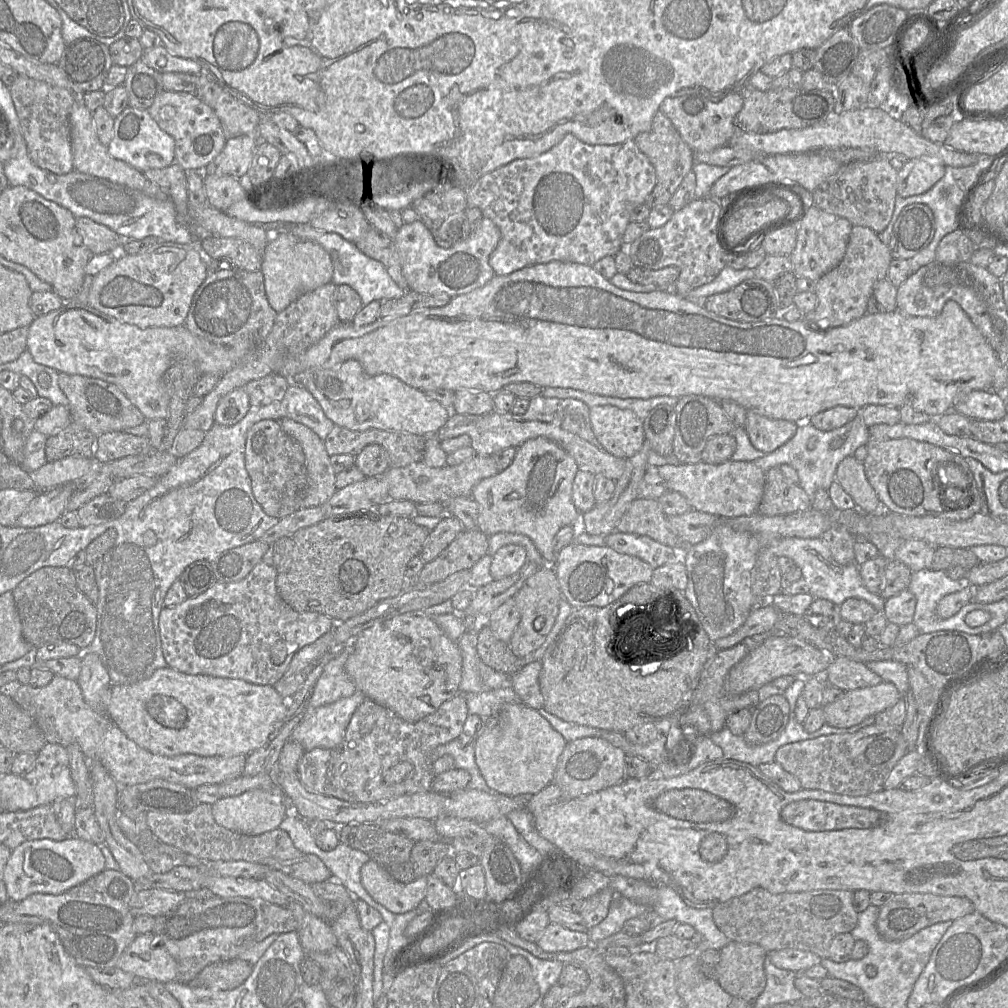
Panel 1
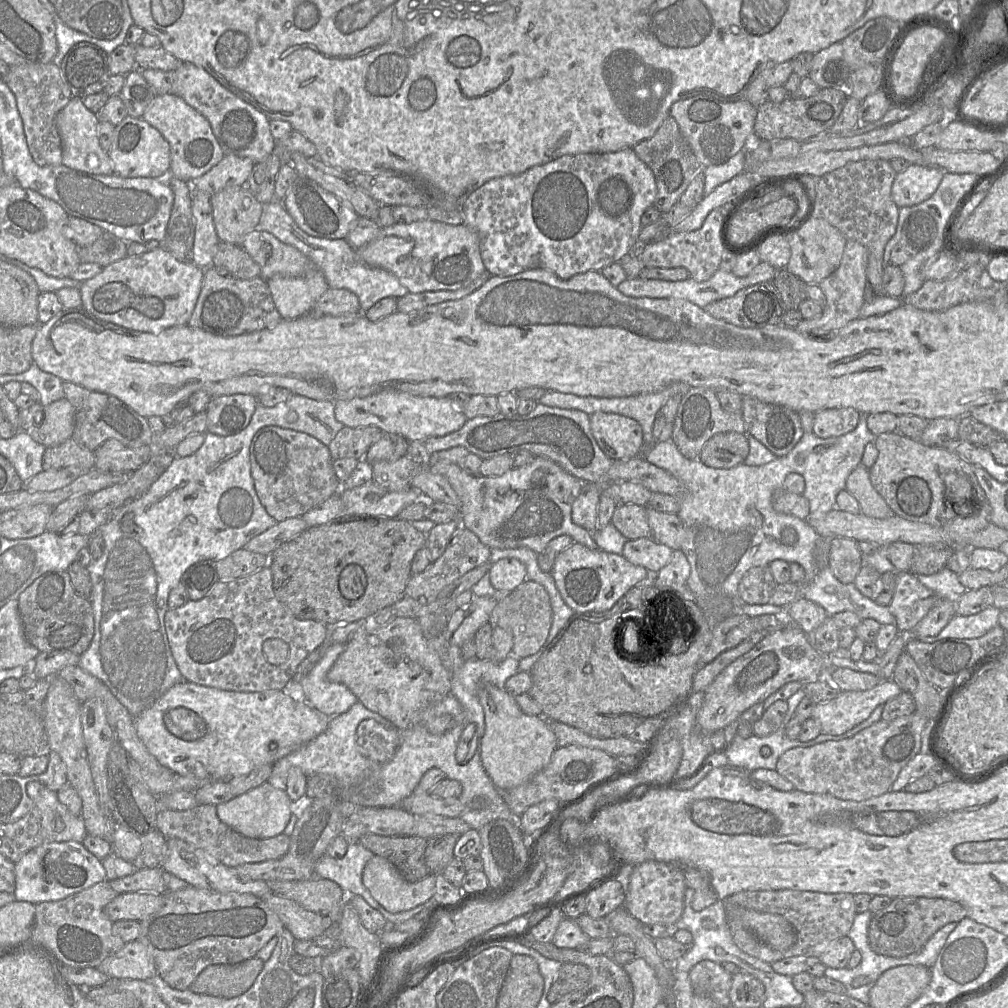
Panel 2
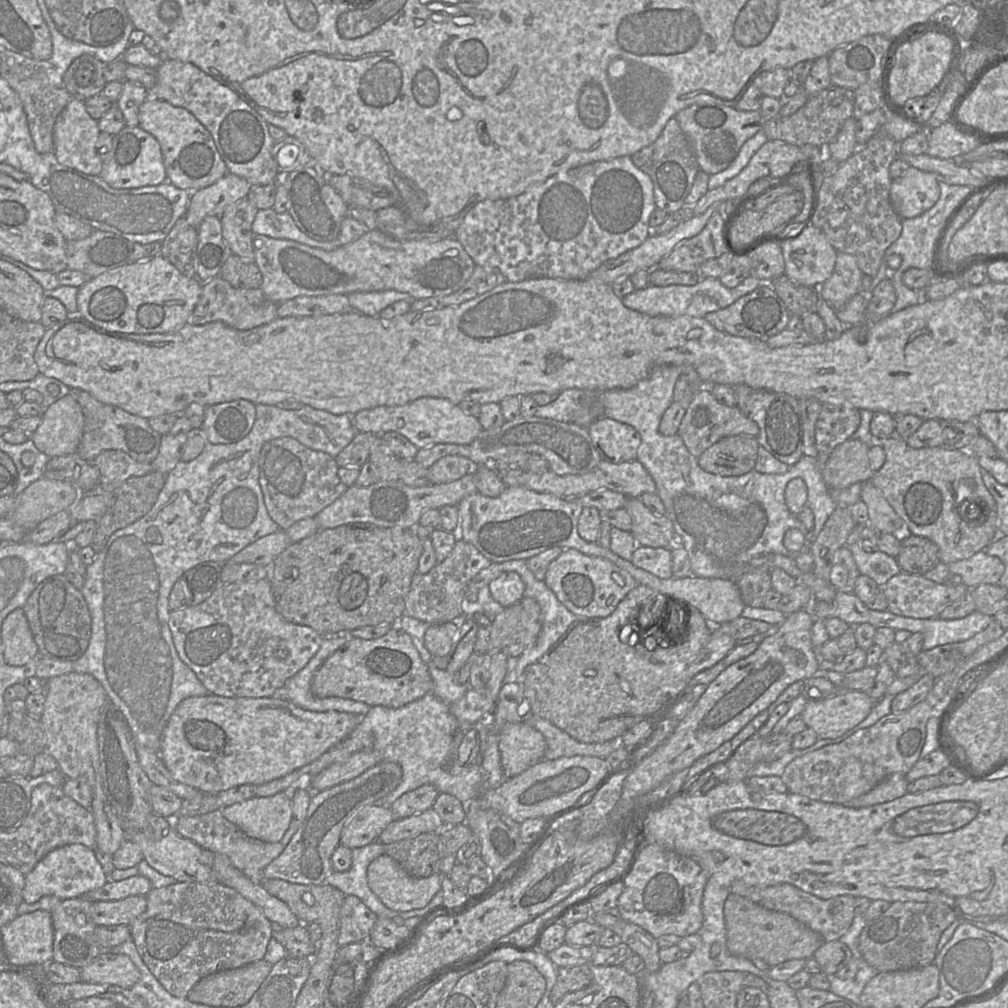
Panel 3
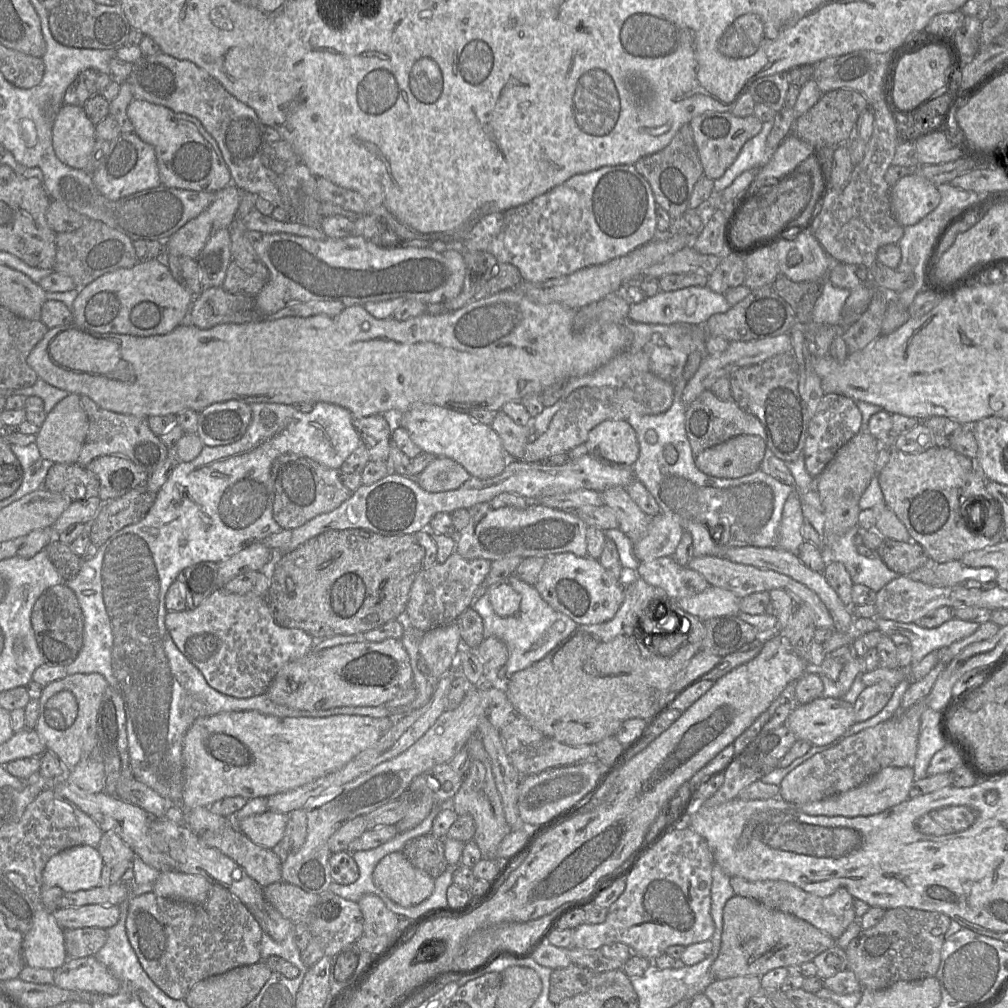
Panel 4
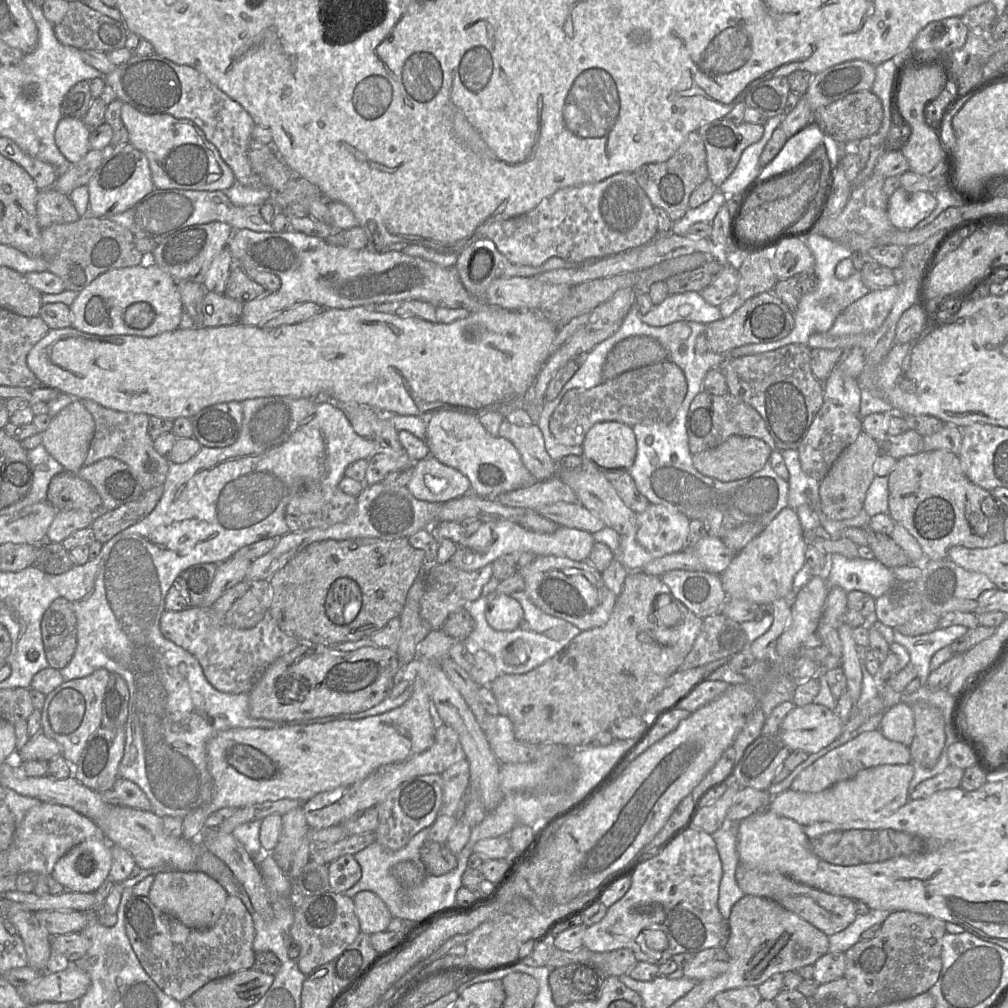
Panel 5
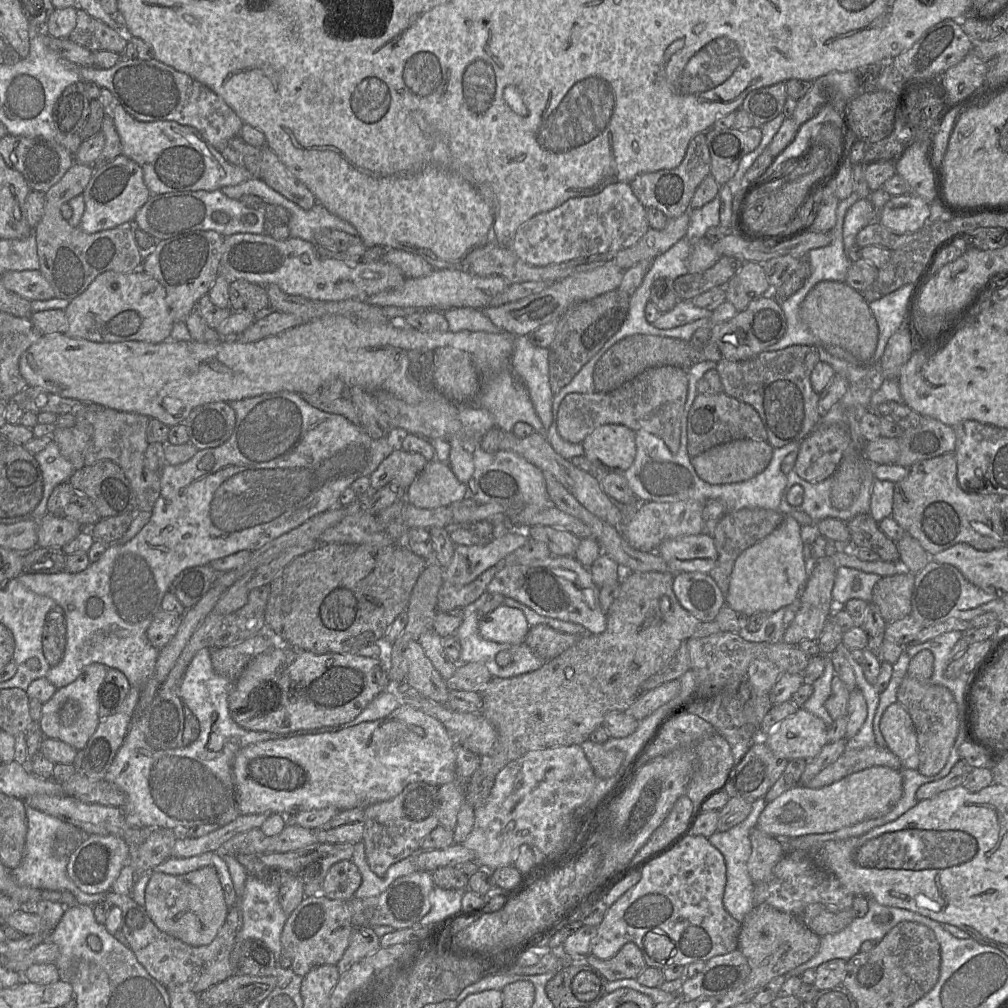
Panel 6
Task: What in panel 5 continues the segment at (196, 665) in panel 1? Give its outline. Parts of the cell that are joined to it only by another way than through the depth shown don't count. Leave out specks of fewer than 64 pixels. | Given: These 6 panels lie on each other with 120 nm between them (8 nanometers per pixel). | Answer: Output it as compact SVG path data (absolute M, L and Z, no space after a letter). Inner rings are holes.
M186 607L181 611L165 610L160 619L162 635L194 655L208 682L228 694L249 693L266 669L279 657L289 653L301 641L282 631L269 615L256 626L237 629L219 624L212 607Z

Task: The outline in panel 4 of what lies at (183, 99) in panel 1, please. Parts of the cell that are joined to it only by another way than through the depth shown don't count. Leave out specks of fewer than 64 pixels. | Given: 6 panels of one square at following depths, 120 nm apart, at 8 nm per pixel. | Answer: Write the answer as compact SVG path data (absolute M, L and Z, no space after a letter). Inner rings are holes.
M133 99L130 102L127 107L127 116L134 126L134 133L136 133L142 141L154 147L162 185L179 189L215 193L231 184L232 177L217 142L206 131L197 118L186 113L177 113L165 106L139 99Z

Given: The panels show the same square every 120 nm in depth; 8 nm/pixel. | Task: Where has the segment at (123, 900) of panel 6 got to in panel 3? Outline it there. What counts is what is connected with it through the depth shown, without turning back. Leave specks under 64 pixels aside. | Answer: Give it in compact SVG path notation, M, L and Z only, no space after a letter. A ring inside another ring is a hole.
M182 882L161 888L152 888L147 893L146 899L146 910L130 924L132 940L145 965L155 976L155 978L163 985L163 987L173 996L180 998L187 997L193 986L196 985L205 976L222 970L238 968L246 964L261 960L265 956L269 941L272 938L272 922L264 915L260 908L258 908L251 901L247 900L239 892L231 887L228 887L219 882Z

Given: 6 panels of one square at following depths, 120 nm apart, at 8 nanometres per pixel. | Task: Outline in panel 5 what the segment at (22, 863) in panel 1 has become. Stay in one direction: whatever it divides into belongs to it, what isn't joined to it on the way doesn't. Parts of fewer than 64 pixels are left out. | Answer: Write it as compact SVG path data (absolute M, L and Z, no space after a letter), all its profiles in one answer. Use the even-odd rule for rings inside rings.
M86 840L61 857L52 877L66 891L94 893L108 878L112 865L111 845L104 840Z

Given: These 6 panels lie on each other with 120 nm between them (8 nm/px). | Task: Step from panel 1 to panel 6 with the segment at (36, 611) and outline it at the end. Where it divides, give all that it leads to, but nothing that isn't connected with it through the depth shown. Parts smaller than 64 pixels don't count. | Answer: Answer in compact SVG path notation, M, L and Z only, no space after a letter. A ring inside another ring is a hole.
M55 606L48 612L42 633L43 654L51 667L63 658L66 647L66 618L64 610Z

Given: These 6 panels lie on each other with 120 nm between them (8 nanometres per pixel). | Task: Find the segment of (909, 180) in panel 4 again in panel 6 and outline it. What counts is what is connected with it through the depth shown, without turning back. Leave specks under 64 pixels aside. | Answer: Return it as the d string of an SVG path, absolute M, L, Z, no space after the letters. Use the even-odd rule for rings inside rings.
M913 194L892 196L879 211L879 223L896 234L912 234L928 223L931 206Z

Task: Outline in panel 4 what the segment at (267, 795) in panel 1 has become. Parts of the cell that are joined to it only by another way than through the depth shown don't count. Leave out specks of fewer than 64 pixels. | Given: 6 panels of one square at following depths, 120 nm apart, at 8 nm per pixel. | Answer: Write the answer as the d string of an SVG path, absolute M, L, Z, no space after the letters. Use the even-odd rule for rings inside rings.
M267 810L242 819L237 827L255 844L273 849L283 839L286 826L286 814Z

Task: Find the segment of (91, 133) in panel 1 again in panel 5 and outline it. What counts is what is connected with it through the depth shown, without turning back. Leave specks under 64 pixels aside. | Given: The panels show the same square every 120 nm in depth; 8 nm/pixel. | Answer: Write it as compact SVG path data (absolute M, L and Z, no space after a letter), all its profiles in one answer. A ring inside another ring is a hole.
M62 117L55 130L55 143L71 164L77 163L90 150L89 135L82 119Z

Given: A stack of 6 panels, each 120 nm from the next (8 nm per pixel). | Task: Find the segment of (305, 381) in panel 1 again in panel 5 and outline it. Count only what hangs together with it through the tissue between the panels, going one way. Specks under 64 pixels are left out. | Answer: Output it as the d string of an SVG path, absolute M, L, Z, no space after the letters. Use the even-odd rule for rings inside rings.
M440 411L430 415L427 418L425 442L430 455L465 475L471 483L470 493L480 497L496 498L533 482L531 473L513 444L486 432L479 417L472 413Z

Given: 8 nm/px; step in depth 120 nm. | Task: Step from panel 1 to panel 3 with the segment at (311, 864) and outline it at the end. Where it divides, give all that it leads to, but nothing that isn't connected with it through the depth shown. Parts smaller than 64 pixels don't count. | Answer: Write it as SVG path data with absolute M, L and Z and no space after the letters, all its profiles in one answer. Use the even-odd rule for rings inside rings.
M221 809L198 816L177 815L173 820L176 832L204 849L227 856L232 864L255 882L262 882L263 870L284 850L280 842L268 843L252 838L241 831L235 824L228 821Z

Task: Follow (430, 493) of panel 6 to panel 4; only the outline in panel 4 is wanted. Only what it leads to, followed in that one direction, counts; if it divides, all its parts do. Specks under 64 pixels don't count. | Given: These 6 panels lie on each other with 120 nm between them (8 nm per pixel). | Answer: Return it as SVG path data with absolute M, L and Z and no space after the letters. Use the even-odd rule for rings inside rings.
M437 457L414 479L425 491L437 493L455 490L470 477L466 469L456 461Z

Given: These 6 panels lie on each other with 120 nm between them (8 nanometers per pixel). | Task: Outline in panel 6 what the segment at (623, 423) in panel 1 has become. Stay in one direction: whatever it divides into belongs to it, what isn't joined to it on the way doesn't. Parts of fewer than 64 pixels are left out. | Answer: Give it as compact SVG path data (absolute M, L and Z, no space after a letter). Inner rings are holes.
M620 424L594 429L582 442L584 456L602 474L624 473L636 456L635 432Z

